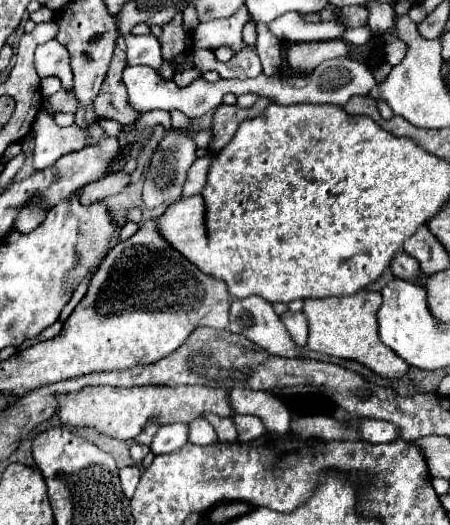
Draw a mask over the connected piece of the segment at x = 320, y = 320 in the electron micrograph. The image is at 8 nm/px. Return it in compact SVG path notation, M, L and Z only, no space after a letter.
M359 291L347 297L323 297L323 299L305 299L303 313L309 321L309 343L307 347L317 353L325 353L339 359L351 359L369 367L375 375L385 379L401 379L409 371L399 355L389 351L379 339L377 333L377 311L381 307L381 293Z

